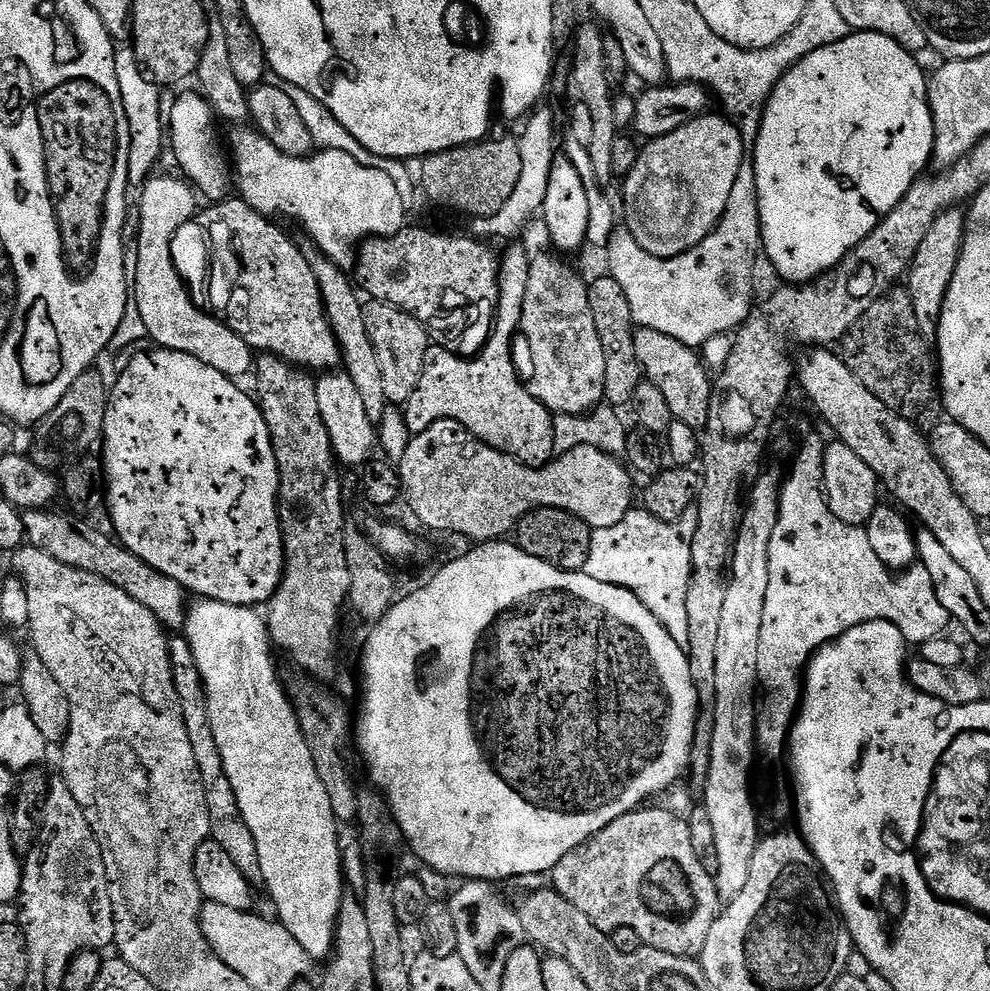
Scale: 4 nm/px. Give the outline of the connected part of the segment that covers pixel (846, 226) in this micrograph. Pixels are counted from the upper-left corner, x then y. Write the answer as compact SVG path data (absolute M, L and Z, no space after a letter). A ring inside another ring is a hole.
M853 31L842 42L834 42L825 48L814 50L814 54L806 54L802 62L798 62L785 72L768 105L764 107L764 117L760 123L760 133L750 152L750 159L756 175L756 193L758 194L758 210L760 211L760 239L762 252L772 263L772 268L781 276L781 281L792 286L807 284L824 272L830 271L835 264L842 262L848 252L852 252L871 232L877 228L902 202L902 198L912 185L921 177L924 167L932 160L934 144L934 118L928 105L929 77L924 76L922 69L916 65L917 57L908 52L894 38L886 38L877 32Z

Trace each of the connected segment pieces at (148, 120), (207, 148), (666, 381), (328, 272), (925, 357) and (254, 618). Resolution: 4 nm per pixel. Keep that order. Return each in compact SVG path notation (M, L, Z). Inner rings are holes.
M135 51L117 53L115 70L118 71L118 84L122 90L123 104L126 106L127 121L130 122L131 130L131 165L128 168L128 182L133 189L141 189L151 179L154 169L152 169L162 150L162 134L164 138L164 127L161 124L160 114L160 93L161 89L155 81L152 81L140 66Z
M181 93L174 104L168 134L172 136L174 156L182 168L181 172L209 203L220 203L229 199L234 192L234 174L227 155L220 150L218 136L213 126L216 123L211 104L201 93Z
M636 328L634 354L638 354L643 379L662 390L666 402L670 405L673 421L685 423L695 430L703 430L710 418L710 398L714 380L701 353L678 342L678 338L670 338L670 334L661 334L658 330L649 328Z
M305 243L303 250L306 262L310 262L310 270L314 270L320 283L320 293L328 321L334 330L337 342L340 343L343 371L347 372L354 382L362 402L366 402L366 414L370 414L370 422L379 426L385 423L387 416L384 415L390 411L386 398L386 378L382 378L382 366L378 362L378 354L374 354L374 342L370 342L370 334L366 334L364 304L356 297L357 285L355 283L352 285L348 281L349 273L339 268L334 262L330 262L330 258L326 258L315 244Z
M896 286L878 298L878 302L874 302L874 306L870 306L870 310L866 310L866 314L862 314L862 318L858 318L858 322L854 322L851 330L844 335L842 359L854 378L862 382L862 386L866 386L878 402L882 402L891 412L897 412L903 420L915 421L916 416L922 415L931 406L932 395L935 397L938 392L938 372L934 367L933 353L932 356L928 353L928 344L922 330L918 330L918 317L914 315L914 302L910 294L903 287Z
M200 598L189 607L184 632L190 650L194 654L194 662L202 674L202 682L208 695L210 726L214 730L214 742L218 742L218 754L222 754L222 766L226 770L226 778L230 778L230 786L234 786L234 794L238 798L238 810L246 826L250 826L250 834L254 834L254 842L258 842L258 866L262 866L263 887L268 888L269 894L272 895L272 904L276 907L275 915L279 923L284 924L294 938L298 938L298 946L302 946L302 950L306 950L313 961L324 962L331 957L336 943L336 919L346 895L342 843L340 844L340 832L336 829L338 821L334 814L334 806L330 806L330 797L326 795L326 786L322 786L322 778L318 778L318 769L314 766L314 754L310 754L310 746L306 746L302 726L298 726L296 709L292 706L286 688L280 685L280 676L276 673L275 662L272 661L272 652L274 653L272 638L268 635L265 617L261 613L259 616L258 613L256 608L243 608L226 602Z

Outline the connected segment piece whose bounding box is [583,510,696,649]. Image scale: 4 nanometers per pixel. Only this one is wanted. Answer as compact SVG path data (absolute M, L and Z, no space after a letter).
M643 510L630 511L626 514L626 518L622 518L622 522L618 522L614 526L606 526L605 528L598 528L593 531L592 541L590 542L590 554L586 558L586 566L583 570L590 578L598 578L598 582L606 582L607 584L613 584L614 586L633 592L646 606L646 610L650 610L650 614L654 614L654 618L658 618L658 622L662 622L662 626L670 634L670 638L674 638L674 642L678 642L678 646L683 649L687 649L688 646L688 635L686 634L686 590L688 589L688 580L692 576L692 546L690 542L694 538L695 529L696 513L692 510L685 512L678 522L659 520Z

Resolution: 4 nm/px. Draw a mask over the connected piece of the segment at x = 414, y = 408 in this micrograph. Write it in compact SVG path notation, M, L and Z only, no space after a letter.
M520 242L507 245L508 253L500 260L500 305L496 307L496 323L484 351L475 358L465 358L444 348L429 347L418 390L414 390L408 403L403 405L402 423L415 434L425 432L439 420L453 420L462 425L464 431L474 434L494 450L505 452L531 468L542 468L554 456L554 416L546 406L542 406L542 402L529 394L522 380L516 377L516 364L512 361L512 335L517 335L522 318L522 302L526 302L526 282L530 282L530 252L516 243Z

